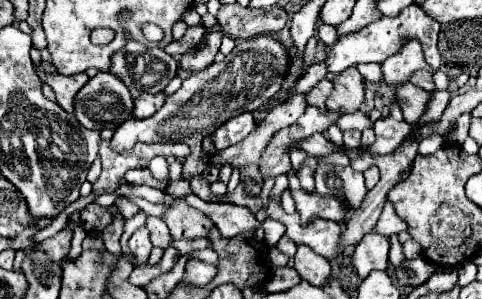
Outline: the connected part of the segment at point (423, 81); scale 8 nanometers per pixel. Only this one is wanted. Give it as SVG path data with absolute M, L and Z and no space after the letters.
M416 71L412 77L410 77L410 83L432 93L434 91L434 81L432 81L432 73L430 71Z

